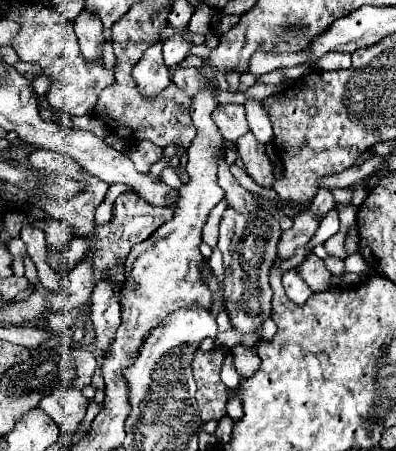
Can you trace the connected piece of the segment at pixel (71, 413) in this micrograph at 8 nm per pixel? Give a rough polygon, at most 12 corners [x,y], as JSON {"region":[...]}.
{"region":[[58,388],[40,408],[60,432],[76,434],[88,400],[80,390]]}

